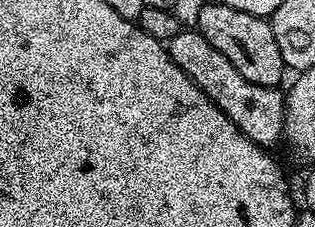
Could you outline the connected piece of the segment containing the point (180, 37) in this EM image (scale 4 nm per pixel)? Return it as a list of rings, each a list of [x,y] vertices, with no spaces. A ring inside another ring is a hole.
[[[184,28],[171,41],[166,42],[166,47],[173,63],[177,63],[177,67],[181,67],[181,71],[185,71],[185,75],[189,75],[189,79],[193,79],[201,91],[205,91],[205,95],[218,109],[229,115],[231,122],[250,141],[272,147],[284,140],[283,124],[287,118],[287,103],[282,88],[249,83],[249,79],[245,79],[245,75],[241,75],[241,71],[237,71],[237,67],[233,67],[225,55],[221,55],[221,51],[217,51],[217,47],[213,47],[213,43],[209,43],[209,39],[205,39],[205,35],[194,28]]]

